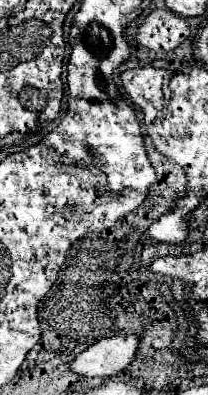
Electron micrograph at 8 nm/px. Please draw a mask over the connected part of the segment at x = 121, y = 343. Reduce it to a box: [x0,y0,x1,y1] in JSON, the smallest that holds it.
[71,334,139,378]

